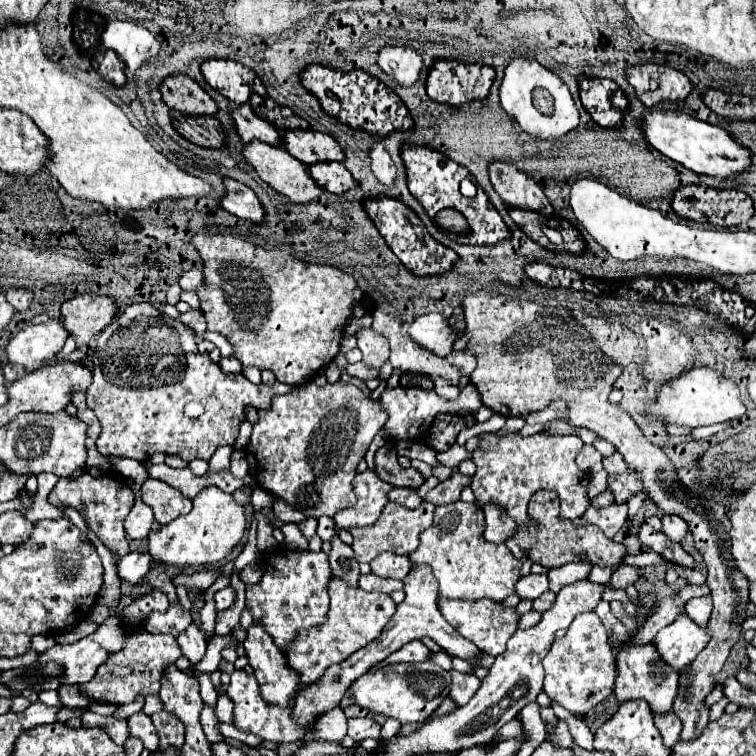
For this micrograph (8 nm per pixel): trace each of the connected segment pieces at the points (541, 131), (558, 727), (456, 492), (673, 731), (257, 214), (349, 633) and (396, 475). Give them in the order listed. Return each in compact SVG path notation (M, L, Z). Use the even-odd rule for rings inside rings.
M513 58L509 62L509 66L505 68L503 82L499 86L499 100L501 100L501 106L505 108L505 112L511 118L517 120L517 124L525 132L529 132L531 136L537 136L537 138L559 140L567 132L571 132L573 128L577 128L577 124L579 124L579 110L575 108L575 102L573 102L567 86L563 84L563 80L559 76L555 76L553 72L549 72L547 68L543 68L537 60L531 60L531 58ZM535 86L547 88L551 92L551 96L553 96L553 112L551 114L541 114L533 106L531 94L533 94Z
M557 720L555 726L551 724L545 724L545 730L547 730L547 738L549 742L555 746L555 748L571 748L571 734L569 734L569 728L567 728L567 722L565 720Z
M455 472L453 476L449 476L441 484L437 484L433 490L429 490L429 494L425 496L425 500L433 502L435 506L457 502L459 496L461 496L461 490L465 486L469 486L469 484L471 484L471 476L463 476L463 474Z
M669 712L669 716L655 716L655 726L659 728L665 746L673 746L679 740L681 734L681 720L677 720L675 712Z
M223 178L223 184L225 184L225 196L219 200L219 206L233 216L251 222L261 222L265 212L255 192L251 192L245 184L239 184L231 178Z
M341 578L329 580L329 598L331 598L331 604L329 604L325 624L297 630L291 644L283 650L283 654L289 662L289 668L293 668L301 680L301 688L297 688L297 694L301 690L309 688L311 684L315 684L317 680L321 680L323 672L331 664L343 662L353 652L357 652L357 650L365 648L369 642L377 640L381 636L381 630L385 628L385 624L391 620L391 616L395 612L395 602L391 600L389 594L365 592L361 588L353 588L353 586L345 584L345 580L341 580Z
M392 443L381 446L375 452L375 470L373 470L381 480L387 480L393 486L409 486L409 488L419 488L423 478L415 468L401 468L397 462L397 452Z

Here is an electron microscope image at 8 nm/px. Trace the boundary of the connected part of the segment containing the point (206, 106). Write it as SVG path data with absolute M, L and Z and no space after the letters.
M173 72L169 74L161 84L161 98L163 102L187 116L203 116L203 114L215 114L217 104L209 98L209 94L187 74Z

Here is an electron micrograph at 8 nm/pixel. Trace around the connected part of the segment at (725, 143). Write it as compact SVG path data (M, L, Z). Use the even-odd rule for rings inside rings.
M651 112L641 118L639 126L651 148L697 174L727 178L745 172L751 162L751 152L739 146L723 128L701 122L685 112Z

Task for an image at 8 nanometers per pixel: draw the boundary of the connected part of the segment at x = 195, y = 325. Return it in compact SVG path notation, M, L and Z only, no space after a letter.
M189 310L189 312L185 312L185 314L181 316L181 322L183 322L185 326L189 326L191 330L199 332L199 334L207 330L207 326L205 326L205 316L203 316L201 310Z

